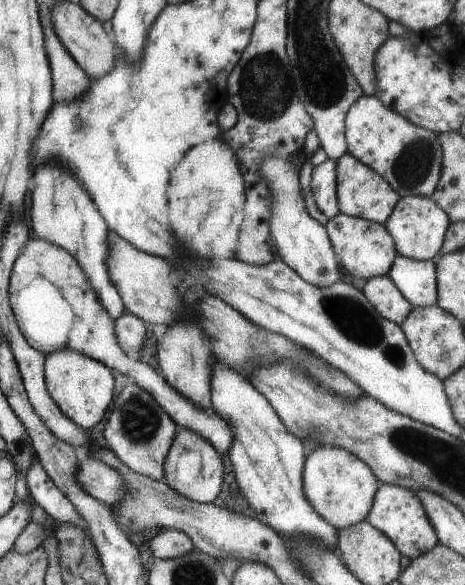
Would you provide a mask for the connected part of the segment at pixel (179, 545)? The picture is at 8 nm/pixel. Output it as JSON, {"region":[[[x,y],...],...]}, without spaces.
{"region":[[[161,530],[159,534],[155,534],[149,542],[149,550],[157,560],[167,560],[167,558],[177,558],[183,556],[187,552],[191,552],[195,546],[191,542],[191,538],[185,532],[179,530]]]}

